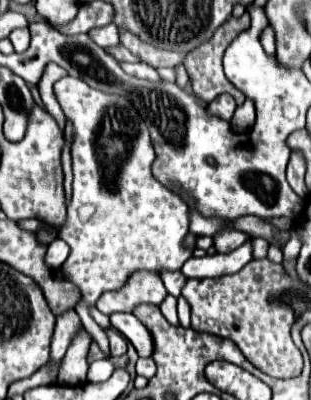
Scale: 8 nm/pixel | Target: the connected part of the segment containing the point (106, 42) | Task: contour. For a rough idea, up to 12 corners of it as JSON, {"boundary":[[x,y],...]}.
{"boundary":[[111,23],[88,33],[103,47],[119,44],[119,32]]}

